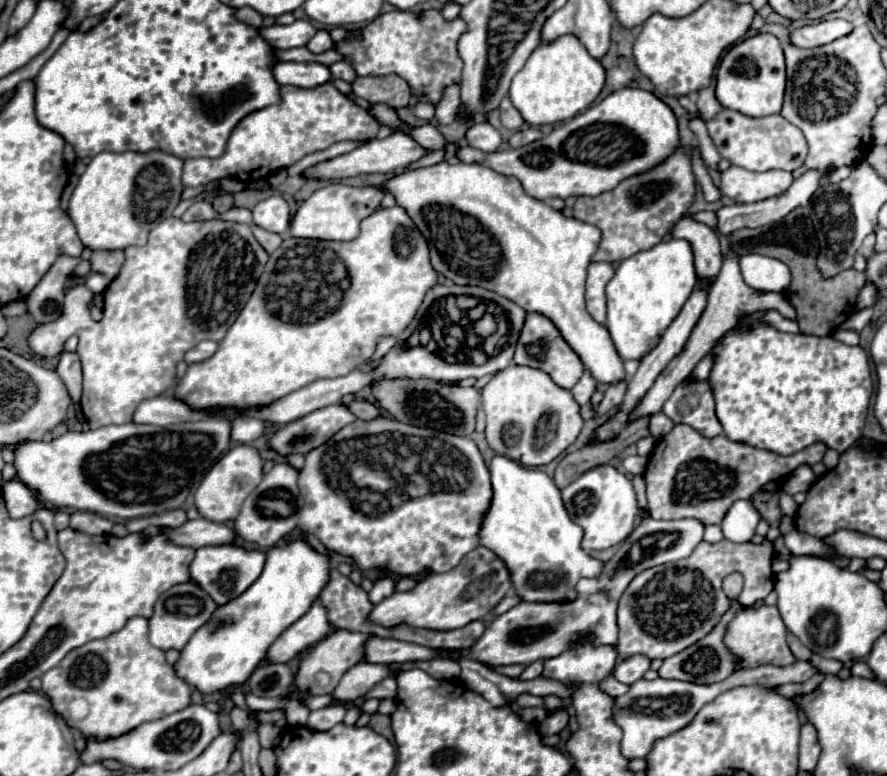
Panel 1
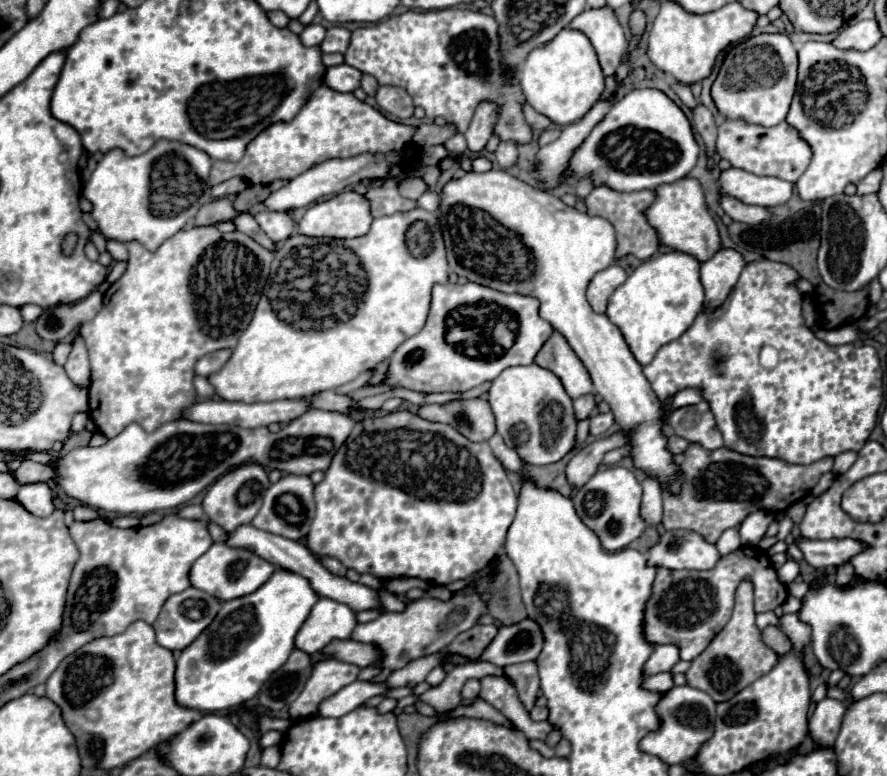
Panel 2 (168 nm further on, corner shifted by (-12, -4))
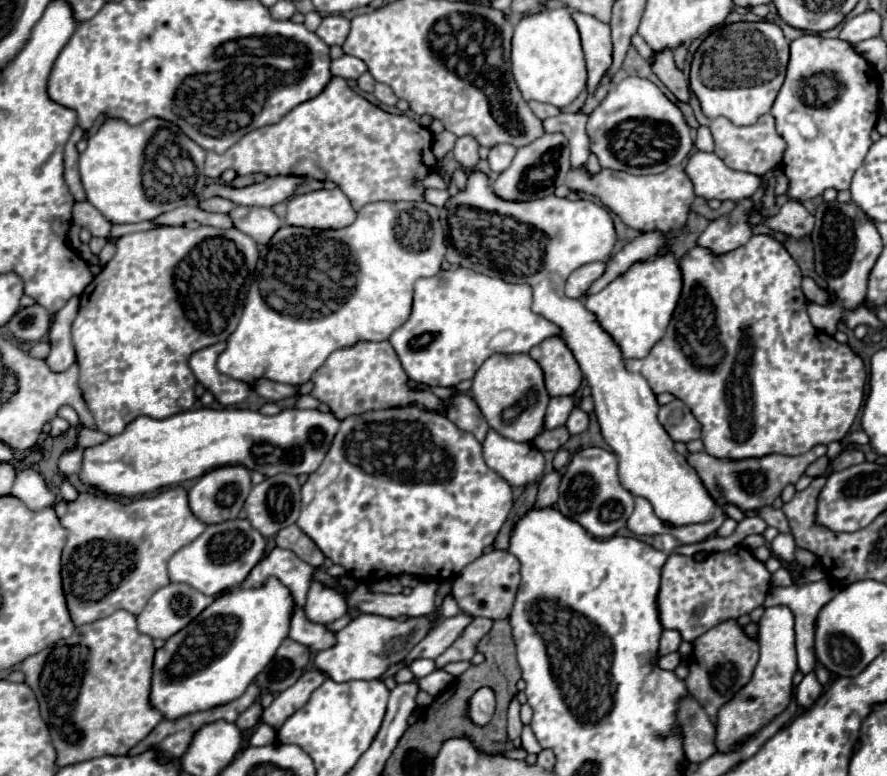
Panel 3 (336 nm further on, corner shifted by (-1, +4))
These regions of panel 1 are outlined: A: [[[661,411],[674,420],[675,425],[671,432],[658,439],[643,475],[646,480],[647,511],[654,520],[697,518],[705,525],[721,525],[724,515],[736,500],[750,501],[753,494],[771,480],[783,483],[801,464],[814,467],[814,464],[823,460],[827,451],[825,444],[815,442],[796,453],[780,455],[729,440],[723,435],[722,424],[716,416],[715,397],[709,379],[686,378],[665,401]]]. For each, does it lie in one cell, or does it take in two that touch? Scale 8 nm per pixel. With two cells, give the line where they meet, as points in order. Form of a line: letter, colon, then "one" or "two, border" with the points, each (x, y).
A: two, border (675, 424), (687, 423), (708, 437), (718, 434), (722, 435)

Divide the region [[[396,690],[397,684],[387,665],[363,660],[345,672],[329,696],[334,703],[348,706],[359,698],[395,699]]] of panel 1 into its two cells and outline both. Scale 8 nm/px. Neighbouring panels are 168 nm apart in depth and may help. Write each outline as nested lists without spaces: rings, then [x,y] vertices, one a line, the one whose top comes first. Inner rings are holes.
[[[360,661],[345,672],[329,696],[334,703],[352,705],[355,700],[363,698],[377,682],[388,676],[393,675],[387,670],[387,665]]]
[[[388,676],[387,678],[383,678],[380,682],[377,682],[373,688],[368,691],[363,698],[365,700],[378,698],[382,700],[383,698],[387,699],[395,699],[397,690],[397,684],[395,682],[394,676]]]

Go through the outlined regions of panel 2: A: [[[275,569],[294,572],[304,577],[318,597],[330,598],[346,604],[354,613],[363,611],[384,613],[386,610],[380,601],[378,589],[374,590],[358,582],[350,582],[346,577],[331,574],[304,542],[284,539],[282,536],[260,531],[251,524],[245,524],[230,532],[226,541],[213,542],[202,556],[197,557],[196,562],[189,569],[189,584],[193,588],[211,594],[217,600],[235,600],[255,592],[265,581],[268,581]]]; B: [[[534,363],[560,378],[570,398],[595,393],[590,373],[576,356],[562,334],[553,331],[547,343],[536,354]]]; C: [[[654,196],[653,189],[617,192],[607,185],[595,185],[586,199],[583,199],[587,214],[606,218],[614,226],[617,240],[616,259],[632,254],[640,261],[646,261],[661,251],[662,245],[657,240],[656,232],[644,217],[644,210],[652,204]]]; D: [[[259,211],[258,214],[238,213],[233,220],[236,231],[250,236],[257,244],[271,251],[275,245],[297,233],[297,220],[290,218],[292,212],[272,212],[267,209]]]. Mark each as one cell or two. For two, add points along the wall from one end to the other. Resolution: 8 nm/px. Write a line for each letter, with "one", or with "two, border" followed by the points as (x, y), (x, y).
A: two, border (224, 541), (228, 544), (250, 549), (266, 559), (275, 568)
B: one
C: one
D: two, border (253, 214), (252, 217), (255, 222), (275, 244)

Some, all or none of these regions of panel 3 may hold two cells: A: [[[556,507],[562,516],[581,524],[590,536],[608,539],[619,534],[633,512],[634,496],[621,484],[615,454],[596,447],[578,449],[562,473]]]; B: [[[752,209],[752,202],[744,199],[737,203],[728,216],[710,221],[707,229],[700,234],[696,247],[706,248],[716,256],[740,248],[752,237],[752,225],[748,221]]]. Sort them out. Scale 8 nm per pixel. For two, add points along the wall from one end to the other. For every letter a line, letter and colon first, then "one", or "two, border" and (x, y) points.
A: one
B: one

